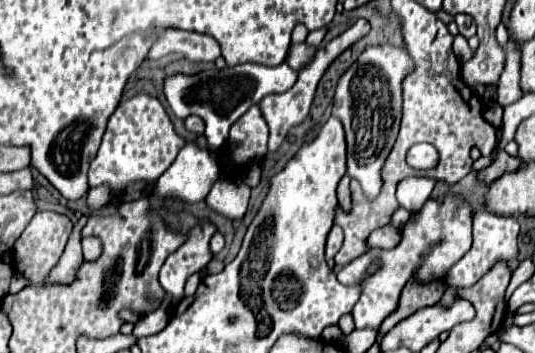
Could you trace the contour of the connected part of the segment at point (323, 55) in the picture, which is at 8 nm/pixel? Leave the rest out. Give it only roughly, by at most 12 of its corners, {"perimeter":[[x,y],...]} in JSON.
{"perimeter":[[359,19],[319,47],[297,83],[259,102],[269,151],[309,115],[327,67],[371,31]]}

